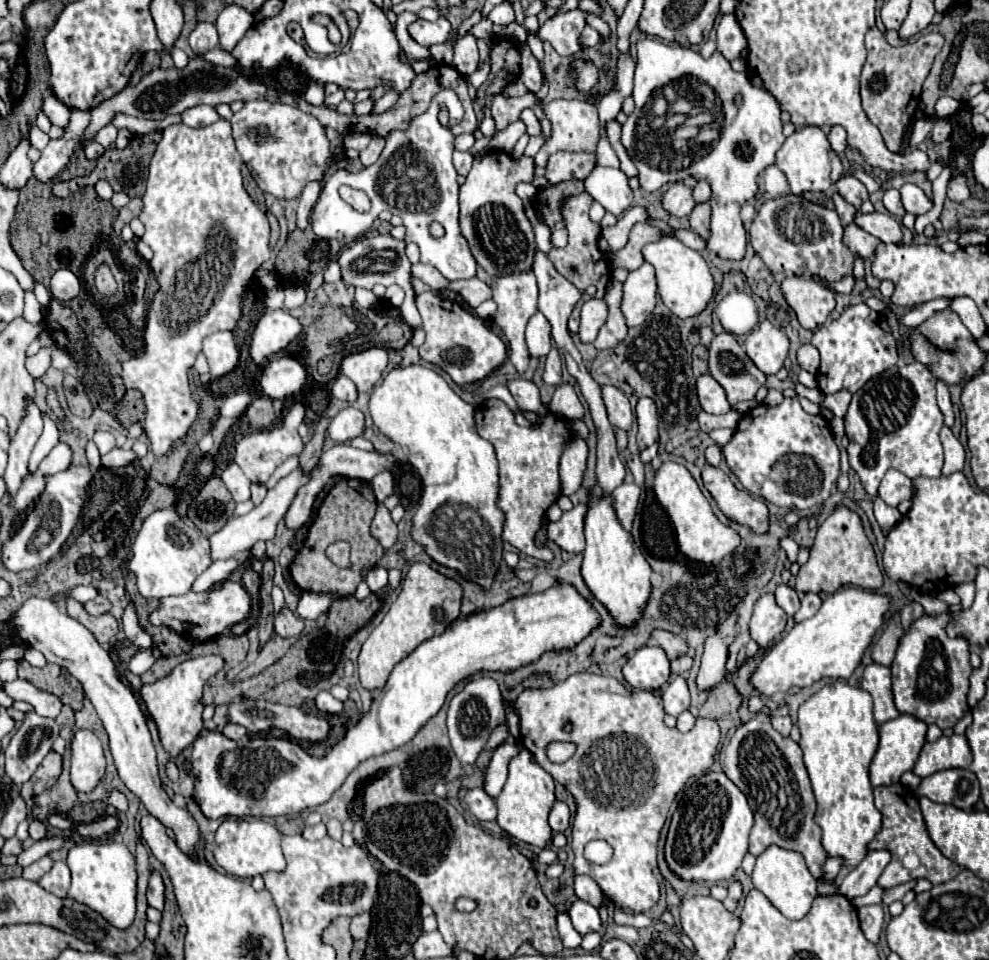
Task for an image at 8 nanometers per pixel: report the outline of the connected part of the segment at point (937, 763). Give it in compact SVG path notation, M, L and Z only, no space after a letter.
M952 734L950 738L942 736L936 742L926 742L920 758L914 766L914 774L920 778L928 778L938 770L948 768L968 768L972 762L972 752L964 734Z

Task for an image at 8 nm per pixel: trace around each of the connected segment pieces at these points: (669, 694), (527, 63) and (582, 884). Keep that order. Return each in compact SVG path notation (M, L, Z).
M676 676L664 690L662 690L662 700L664 700L664 712L670 716L678 716L690 706L690 694L686 680L682 676Z
M526 44L522 46L522 76L520 78L526 84L526 88L534 94L542 88L542 72L538 70L538 62Z
M576 874L574 876L574 892L580 900L586 900L592 906L598 906L598 908L602 906L602 890L590 876Z

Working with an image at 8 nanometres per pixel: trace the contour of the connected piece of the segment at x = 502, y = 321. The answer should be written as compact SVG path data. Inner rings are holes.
M530 270L530 272L514 272L514 274L508 274L508 276L498 276L496 282L494 282L494 288L492 288L492 300L498 304L498 312L496 312L494 320L500 326L502 334L508 340L508 346L510 346L508 360L516 366L518 374L522 374L528 368L528 362L530 362L528 346L526 346L526 340L524 340L524 328L526 328L526 322L528 322L530 314L534 314L538 310L538 306L536 306L538 286L536 286L534 272Z

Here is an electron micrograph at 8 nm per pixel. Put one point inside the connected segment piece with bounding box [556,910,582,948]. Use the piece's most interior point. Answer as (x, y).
(571, 938)

